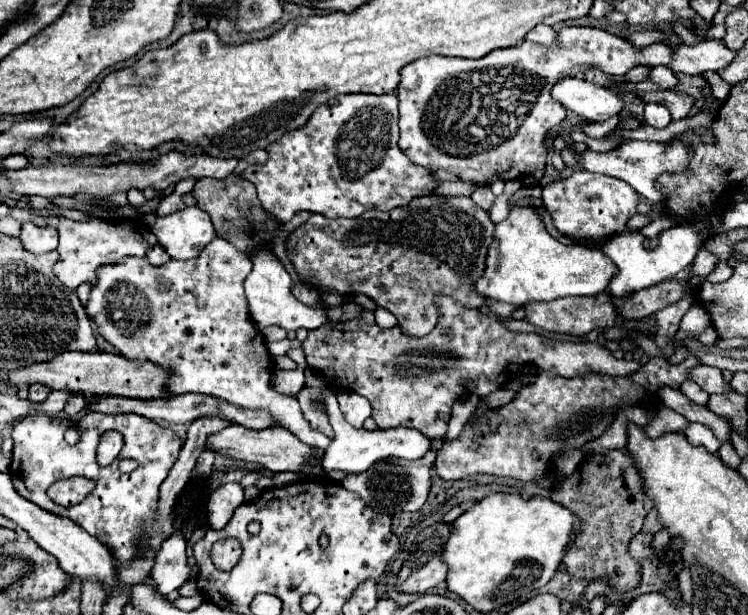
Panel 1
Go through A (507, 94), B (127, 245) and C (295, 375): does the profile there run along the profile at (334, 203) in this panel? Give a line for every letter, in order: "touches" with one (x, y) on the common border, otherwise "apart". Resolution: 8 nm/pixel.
A: touches (399, 137)
B: apart
C: apart

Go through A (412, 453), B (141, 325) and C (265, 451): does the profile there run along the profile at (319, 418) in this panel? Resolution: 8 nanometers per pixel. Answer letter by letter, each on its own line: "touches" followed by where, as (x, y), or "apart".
A: touches (326, 414)
B: touches (307, 421)
C: apart

